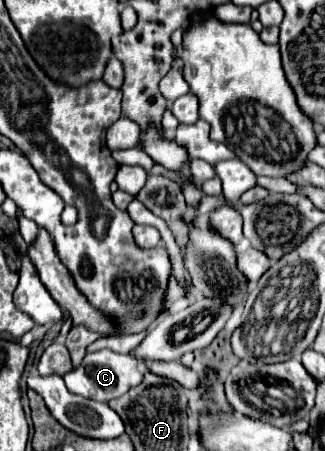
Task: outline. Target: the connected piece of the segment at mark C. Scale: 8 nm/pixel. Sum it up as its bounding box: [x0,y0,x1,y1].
[62,350,142,402]

